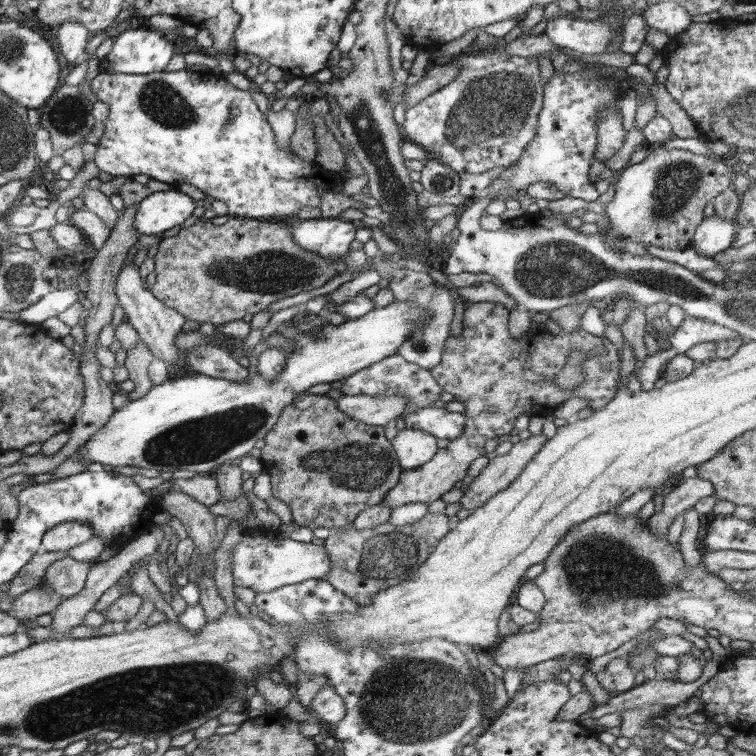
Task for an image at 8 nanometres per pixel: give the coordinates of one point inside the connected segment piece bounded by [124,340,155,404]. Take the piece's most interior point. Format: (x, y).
(138, 360)

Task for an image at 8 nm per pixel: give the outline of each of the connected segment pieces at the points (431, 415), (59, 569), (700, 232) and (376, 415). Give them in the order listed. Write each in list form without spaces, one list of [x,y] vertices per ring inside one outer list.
[[[420,408],[403,416],[407,428],[420,429],[432,433],[436,438],[459,437],[467,426],[467,419],[462,413],[447,412],[445,408]]]
[[[66,555],[62,560],[56,560],[48,566],[45,580],[62,598],[71,598],[86,584],[87,574],[94,562],[100,560],[96,557],[88,562],[78,562]]]
[[[712,212],[704,217],[704,222],[700,223],[700,226],[696,227],[694,236],[694,249],[699,255],[714,258],[714,255],[718,252],[726,250],[732,246],[732,242],[735,242],[739,227],[734,219],[724,219]]]
[[[342,396],[338,409],[352,419],[372,426],[386,427],[400,417],[407,408],[409,398],[403,396]]]

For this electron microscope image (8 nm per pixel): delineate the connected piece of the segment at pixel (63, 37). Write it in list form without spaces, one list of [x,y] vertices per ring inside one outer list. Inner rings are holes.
[[[68,19],[62,23],[56,36],[66,62],[70,67],[78,64],[84,57],[84,51],[93,34],[82,23]]]

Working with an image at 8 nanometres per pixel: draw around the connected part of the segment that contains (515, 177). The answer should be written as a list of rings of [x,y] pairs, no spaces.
[[[554,72],[554,76],[550,78],[550,82],[548,84],[543,84],[543,106],[541,110],[541,114],[539,115],[539,127],[536,132],[535,139],[532,140],[530,144],[528,144],[526,150],[523,152],[523,156],[520,156],[520,159],[517,160],[516,163],[513,163],[510,167],[507,167],[507,170],[504,170],[490,186],[488,186],[487,194],[490,196],[496,195],[496,191],[500,189],[500,187],[506,187],[506,189],[510,189],[512,192],[518,192],[519,190],[528,190],[528,186],[533,186],[536,182],[540,181],[542,184],[554,183],[556,188],[560,189],[560,191],[564,191],[566,196],[571,196],[574,198],[581,198],[582,200],[586,200],[586,202],[596,202],[599,200],[600,194],[596,187],[590,183],[590,176],[588,175],[588,170],[592,164],[592,158],[595,156],[595,151],[598,150],[599,138],[598,138],[598,129],[595,128],[596,123],[596,113],[598,113],[598,107],[604,107],[604,105],[608,105],[608,103],[616,103],[616,107],[618,106],[618,101],[622,98],[622,92],[616,92],[616,90],[612,90],[607,85],[608,77],[600,78],[600,80],[596,80],[596,78],[590,78],[586,76],[584,72],[566,72],[566,74],[562,74],[562,72]]]

